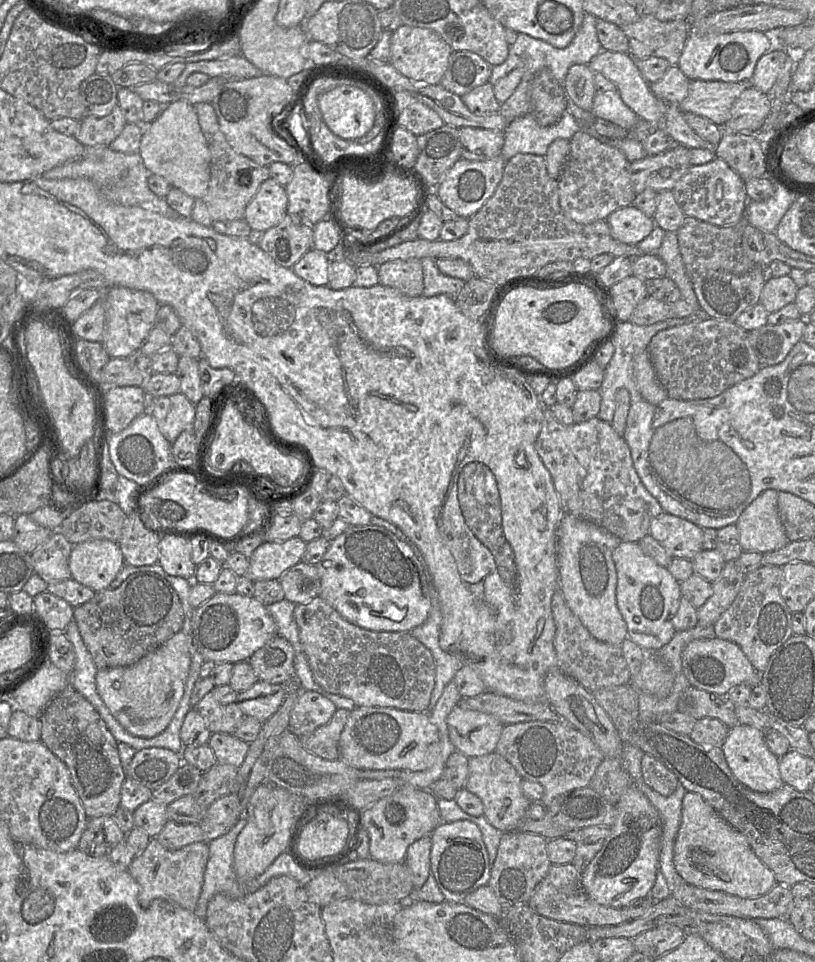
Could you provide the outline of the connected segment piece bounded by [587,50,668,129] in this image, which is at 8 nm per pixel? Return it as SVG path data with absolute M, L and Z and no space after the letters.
M602 50L594 56L587 64L595 74L601 74L616 86L622 101L640 119L647 121L654 127L663 129L663 119L665 117L668 103L660 100L652 93L649 83L642 77L637 67L637 61L628 53L610 52Z

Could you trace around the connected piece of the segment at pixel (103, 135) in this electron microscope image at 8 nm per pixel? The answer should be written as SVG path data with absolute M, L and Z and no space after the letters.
M117 104L107 116L83 117L80 121L80 129L74 137L84 146L109 146L120 135L126 123L122 110Z

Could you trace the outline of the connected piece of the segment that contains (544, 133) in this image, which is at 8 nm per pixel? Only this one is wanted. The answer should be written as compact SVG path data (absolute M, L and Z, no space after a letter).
M567 111L558 122L550 126L539 125L529 113L508 123L500 154L504 162L517 154L535 154L545 157L548 147L554 140L569 140L581 129L580 123Z

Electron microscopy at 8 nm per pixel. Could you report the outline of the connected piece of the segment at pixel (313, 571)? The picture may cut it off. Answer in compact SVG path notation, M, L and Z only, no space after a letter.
M301 561L290 568L280 583L285 599L294 604L308 603L320 593L320 576L315 565Z

